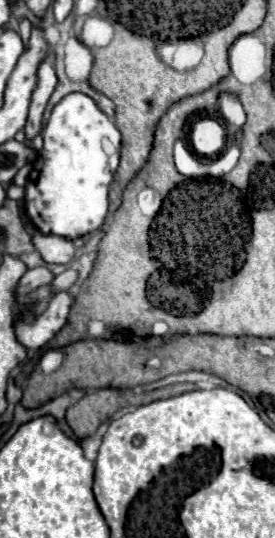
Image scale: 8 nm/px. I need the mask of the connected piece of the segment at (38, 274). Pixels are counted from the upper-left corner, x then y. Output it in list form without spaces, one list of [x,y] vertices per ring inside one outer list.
[[[46,267],[30,269],[30,271],[26,271],[26,273],[22,275],[22,279],[18,281],[16,293],[18,293],[18,297],[24,297],[24,295],[28,295],[30,291],[34,291],[34,289],[38,289],[38,287],[42,287],[42,285],[48,285],[52,279],[54,279],[54,275],[52,275]]]

